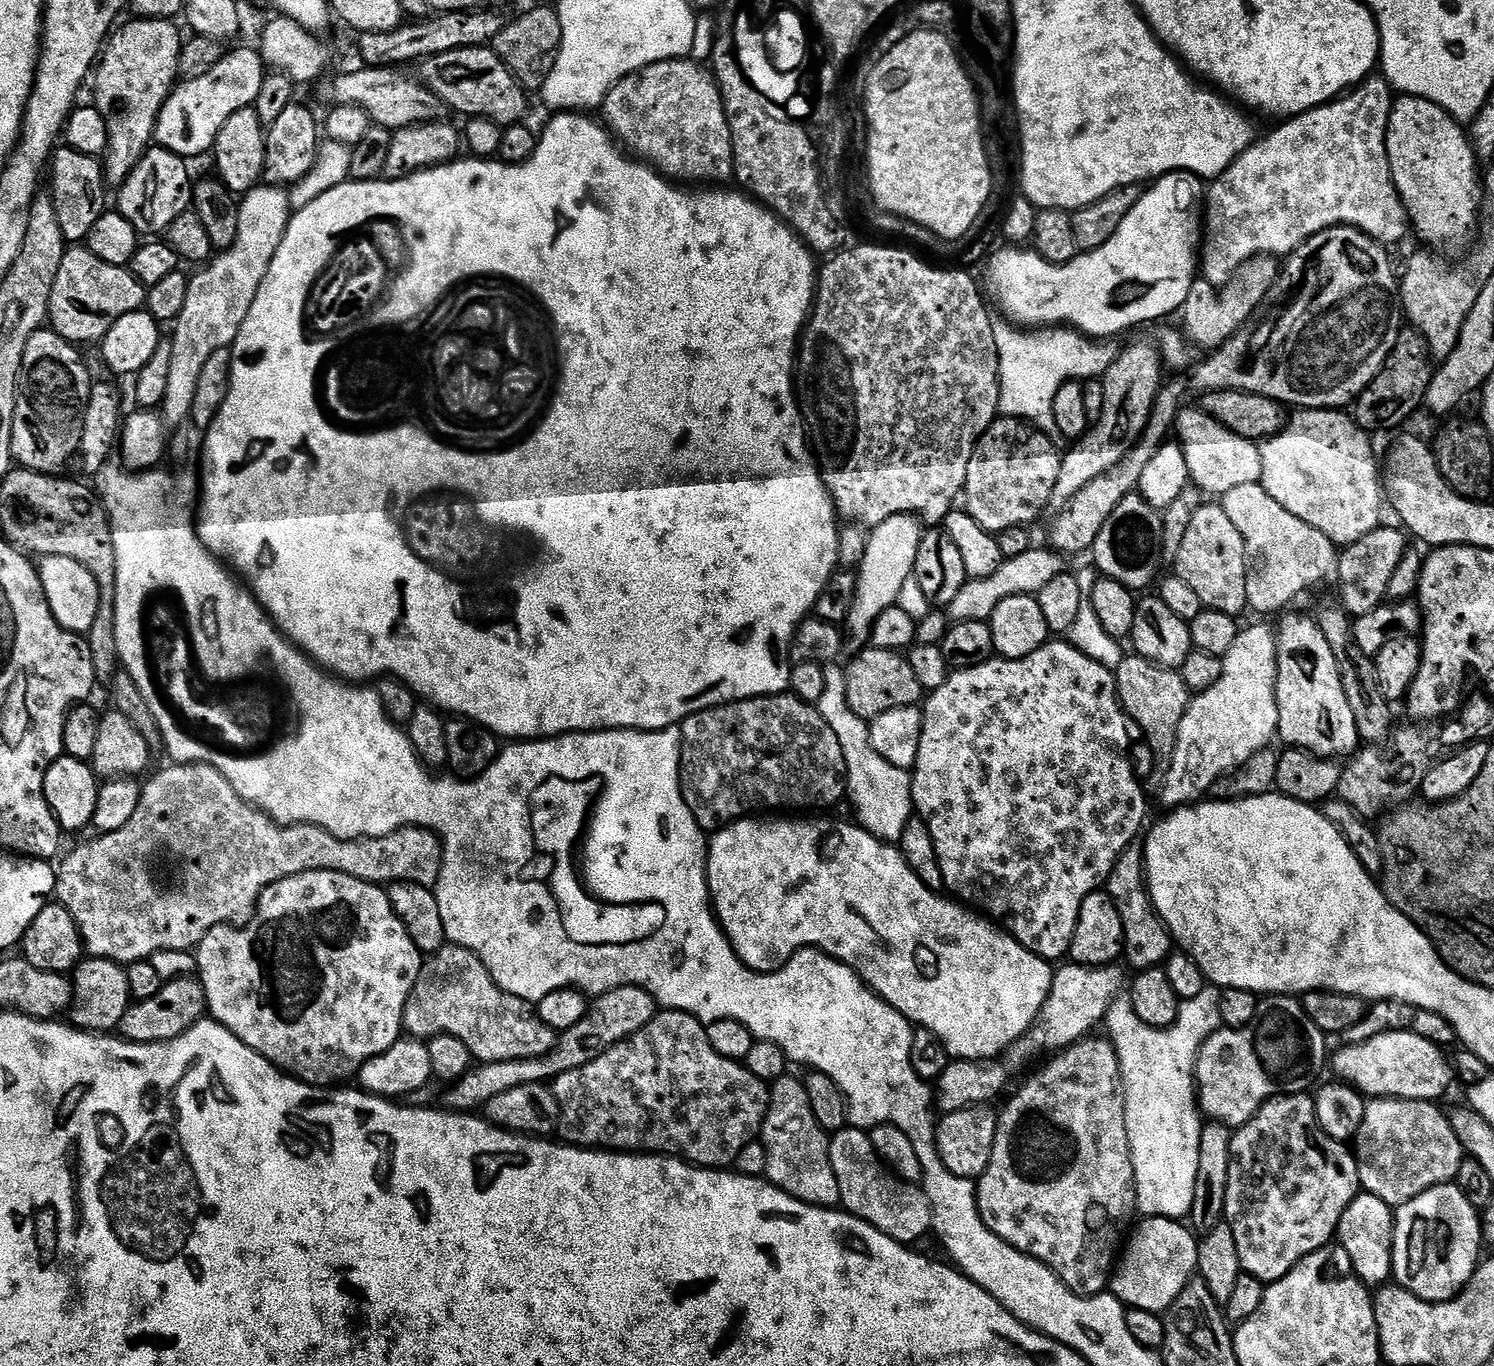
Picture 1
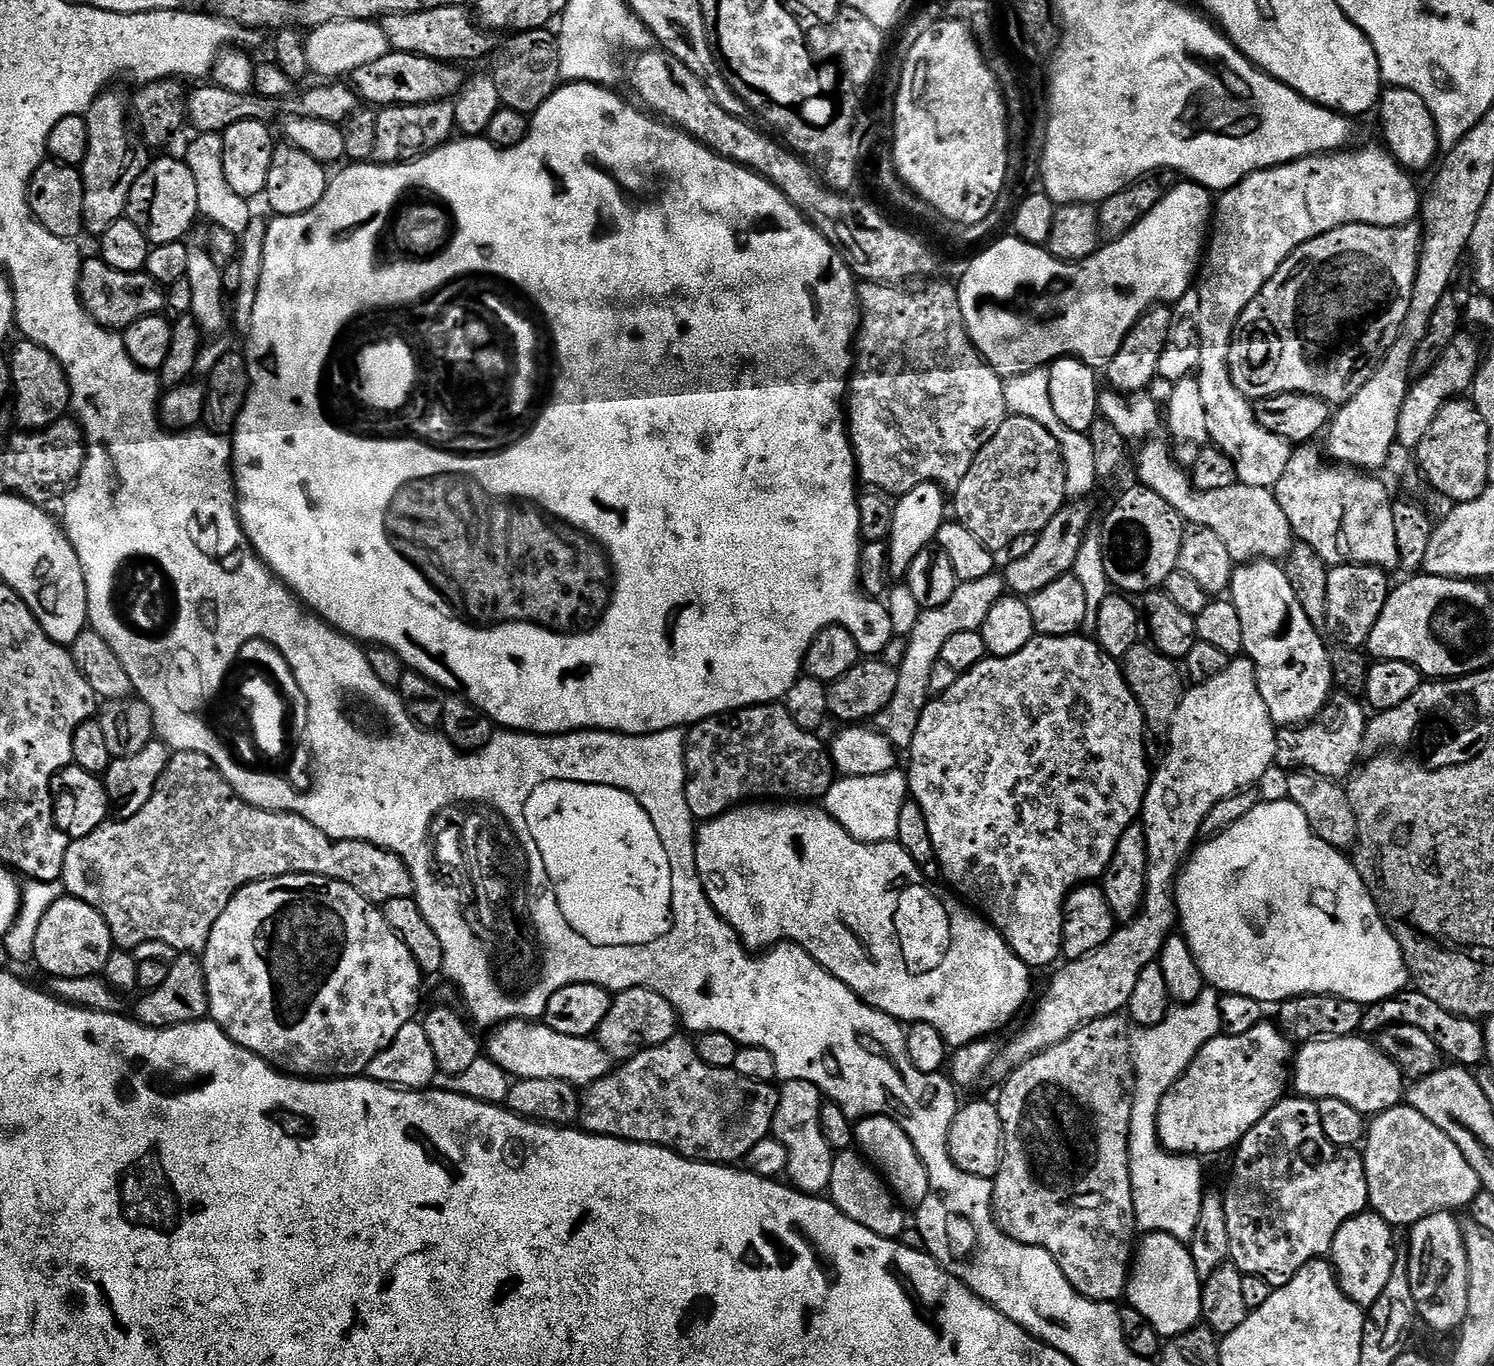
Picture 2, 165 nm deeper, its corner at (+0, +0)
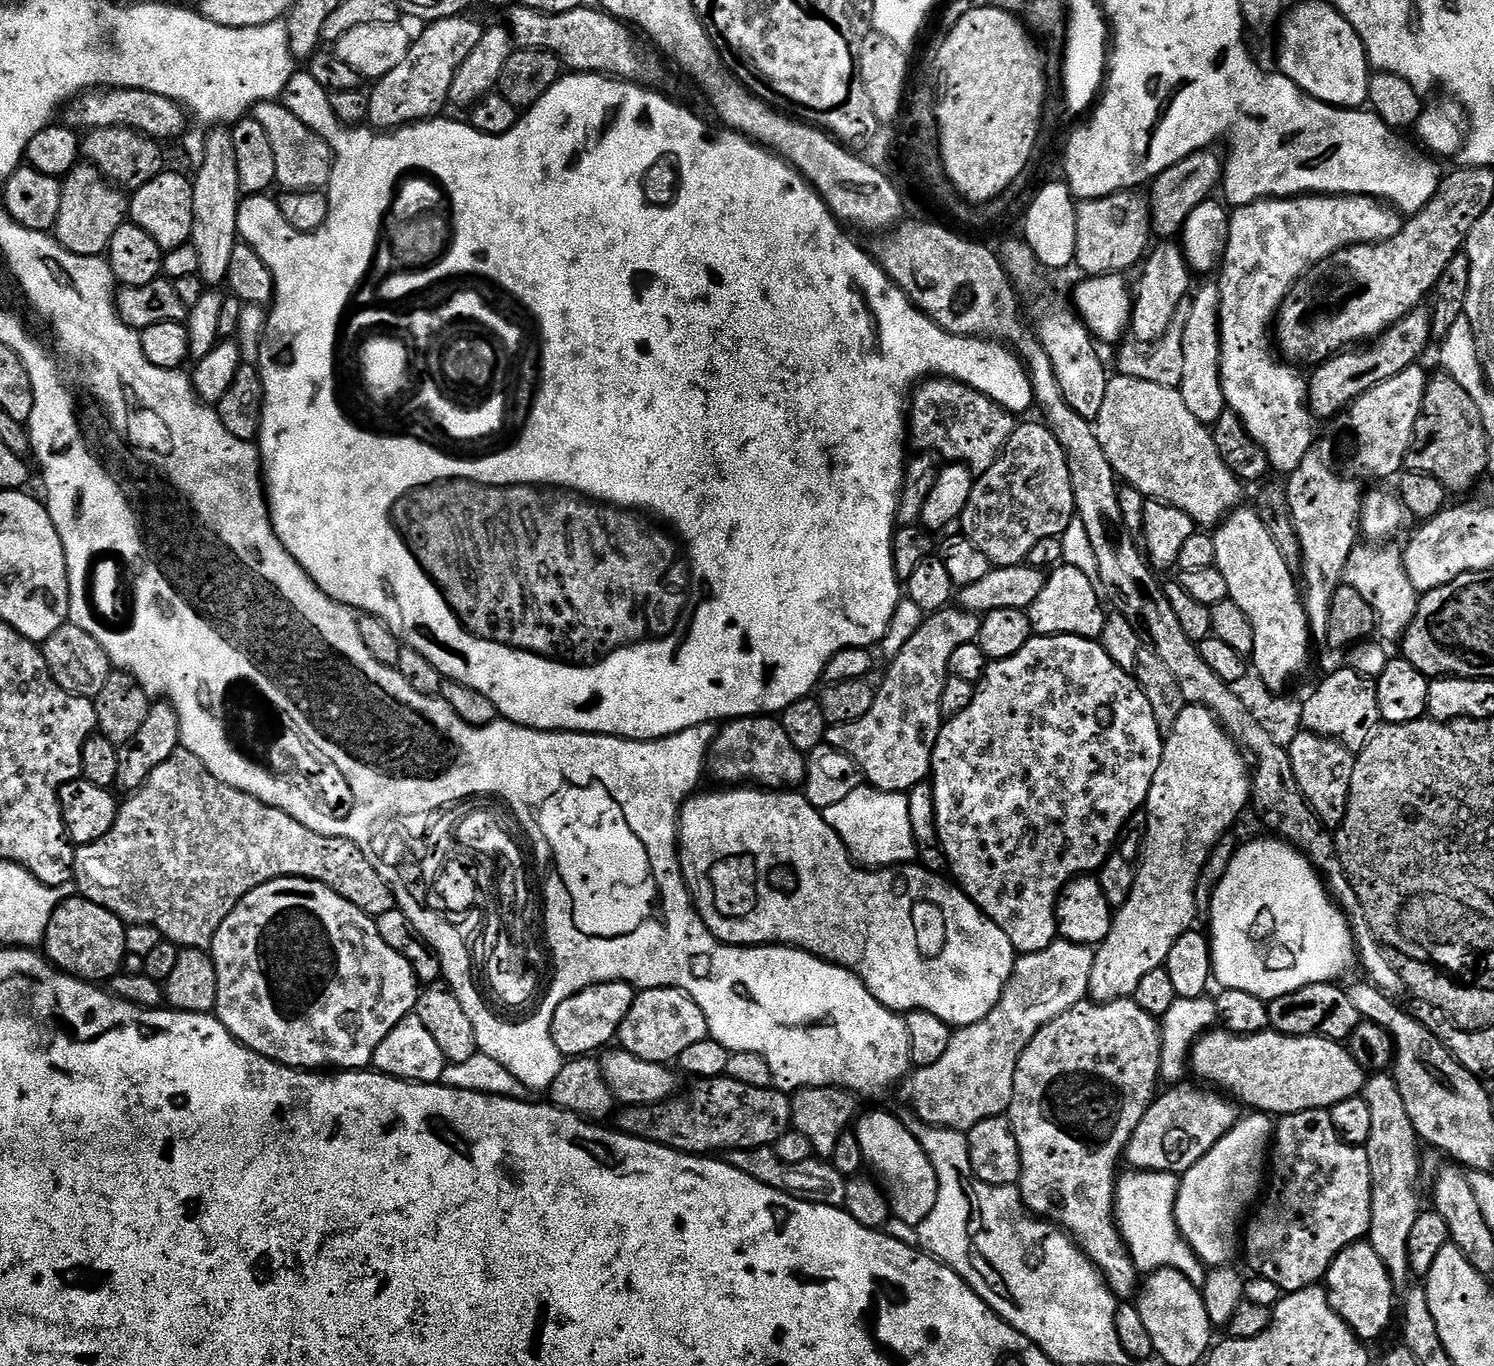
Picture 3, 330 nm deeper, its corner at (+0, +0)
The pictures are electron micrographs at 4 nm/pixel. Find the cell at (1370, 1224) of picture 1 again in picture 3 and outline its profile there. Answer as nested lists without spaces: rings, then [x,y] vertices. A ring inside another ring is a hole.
[[[1367,1242],[1352,1244],[1334,1258],[1328,1268],[1326,1291],[1332,1309],[1350,1326],[1362,1342],[1376,1340],[1392,1320],[1392,1288],[1394,1282],[1372,1245]]]

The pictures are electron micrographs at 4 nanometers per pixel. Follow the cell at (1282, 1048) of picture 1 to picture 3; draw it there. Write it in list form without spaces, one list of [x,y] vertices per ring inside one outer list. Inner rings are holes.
[[[1188,1082],[1169,1088],[1172,1088],[1169,1092],[1161,1091],[1153,1099],[1130,1138],[1126,1160],[1132,1163],[1129,1165],[1133,1169],[1141,1172],[1186,1173],[1236,1125],[1237,1105],[1227,1095],[1216,1090],[1199,1092],[1191,1088]]]

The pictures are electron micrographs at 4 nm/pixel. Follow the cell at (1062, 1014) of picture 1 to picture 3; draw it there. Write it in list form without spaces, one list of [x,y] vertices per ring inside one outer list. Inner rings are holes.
[[[1185,704],[1182,714],[1178,714],[1178,722],[1174,722],[1171,732],[1167,733],[1164,753],[1150,786],[1146,805],[1148,825],[1144,831],[1144,847],[1136,869],[1134,890],[1130,890],[1128,901],[1113,915],[1110,934],[1095,949],[1094,970],[1088,986],[1088,996],[1095,1003],[1109,1004],[1131,998],[1145,974],[1164,967],[1174,942],[1178,942],[1182,934],[1193,931],[1195,924],[1192,923],[1198,919],[1194,902],[1198,874],[1202,866],[1206,866],[1213,846],[1221,836],[1233,831],[1232,823],[1243,814],[1244,807],[1249,807],[1251,794],[1252,777],[1245,753],[1225,734],[1209,708]]]

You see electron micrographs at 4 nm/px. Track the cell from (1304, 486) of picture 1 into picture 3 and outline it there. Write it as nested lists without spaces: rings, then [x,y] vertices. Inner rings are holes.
[[[1360,542],[1352,549],[1350,558],[1344,570],[1344,584],[1349,588],[1358,590],[1363,600],[1374,610],[1376,629],[1379,639],[1403,641],[1406,630],[1414,618],[1420,605],[1420,596],[1410,582],[1410,576],[1404,569],[1404,553],[1398,547],[1377,546],[1372,542]]]

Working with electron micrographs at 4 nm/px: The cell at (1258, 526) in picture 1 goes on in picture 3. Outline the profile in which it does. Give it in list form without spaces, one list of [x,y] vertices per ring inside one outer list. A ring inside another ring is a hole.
[[[1119,374],[1113,375],[1106,386],[1106,398],[1102,402],[1102,410],[1098,410],[1098,418],[1094,421],[1094,427],[1098,434],[1098,442],[1102,445],[1102,454],[1106,454],[1106,458],[1110,462],[1110,466],[1116,471],[1117,477],[1127,487],[1136,488],[1145,498],[1161,500],[1164,504],[1169,504],[1186,514],[1190,514],[1192,521],[1201,529],[1215,529],[1217,526],[1223,524],[1232,512],[1241,507],[1243,500],[1240,499],[1244,496],[1245,485],[1237,480],[1236,475],[1222,462],[1218,454],[1218,448],[1212,437],[1212,428],[1207,424],[1198,422],[1198,418],[1194,418],[1194,414],[1190,414],[1190,409],[1186,406],[1184,399],[1182,399],[1179,388],[1158,386],[1158,382],[1142,382],[1142,378],[1130,378],[1129,376]]]

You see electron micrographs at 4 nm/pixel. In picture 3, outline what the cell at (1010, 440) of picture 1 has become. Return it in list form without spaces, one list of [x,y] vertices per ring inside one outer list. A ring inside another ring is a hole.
[[[1020,422],[990,470],[975,477],[970,502],[962,510],[958,528],[990,558],[993,568],[1005,568],[1025,563],[1031,548],[1042,538],[1063,536],[1075,515],[1070,466],[1062,446],[1058,446],[1058,438],[1043,422]]]

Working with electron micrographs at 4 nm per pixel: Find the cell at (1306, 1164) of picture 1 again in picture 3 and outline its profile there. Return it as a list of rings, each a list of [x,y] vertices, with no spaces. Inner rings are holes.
[[[1311,1108],[1281,1115],[1274,1124],[1274,1139],[1270,1149],[1270,1183],[1266,1195],[1259,1201],[1243,1229],[1242,1256],[1248,1259],[1255,1275],[1270,1278],[1270,1282],[1274,1282],[1281,1293],[1297,1292],[1319,1285],[1327,1277],[1328,1268],[1338,1253],[1352,1244],[1361,1243],[1367,1237],[1370,1230],[1371,1193],[1367,1147],[1342,1142],[1334,1130],[1329,1109]]]

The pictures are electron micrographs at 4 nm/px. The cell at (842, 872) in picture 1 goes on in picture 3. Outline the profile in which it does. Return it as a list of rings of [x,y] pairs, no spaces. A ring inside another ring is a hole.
[[[728,786],[720,793],[704,792],[693,794],[684,801],[680,808],[678,825],[678,851],[680,866],[688,890],[692,893],[692,902],[700,911],[700,917],[706,926],[723,943],[733,946],[791,946],[800,948],[812,956],[828,960],[832,964],[850,970],[882,1006],[891,1012],[907,1014],[910,1012],[929,1012],[934,1018],[942,1018],[953,1030],[965,1028],[971,1024],[982,1022],[1004,993],[1006,982],[1010,982],[1010,974],[1018,959],[1016,947],[998,930],[998,926],[990,917],[981,912],[979,906],[968,897],[951,879],[931,872],[916,862],[898,864],[895,868],[878,868],[869,870],[857,866],[848,854],[848,848],[838,838],[838,834],[826,822],[823,811],[815,808],[811,802],[796,790],[765,790],[755,786]]]

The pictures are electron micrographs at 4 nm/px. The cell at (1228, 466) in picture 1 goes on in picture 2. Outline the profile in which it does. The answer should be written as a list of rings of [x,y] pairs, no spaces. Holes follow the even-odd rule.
[[[1380,148],[1307,156],[1277,168],[1267,168],[1250,174],[1215,201],[1214,223],[1206,245],[1201,284],[1198,284],[1198,379],[1202,402],[1206,405],[1209,441],[1232,459],[1241,484],[1275,489],[1294,448],[1258,422],[1253,401],[1234,386],[1227,362],[1236,326],[1246,306],[1254,302],[1262,286],[1274,278],[1278,266],[1282,266],[1298,246],[1343,224],[1397,228],[1399,224],[1410,224],[1417,219],[1422,192],[1416,189],[1412,181],[1415,179]]]

